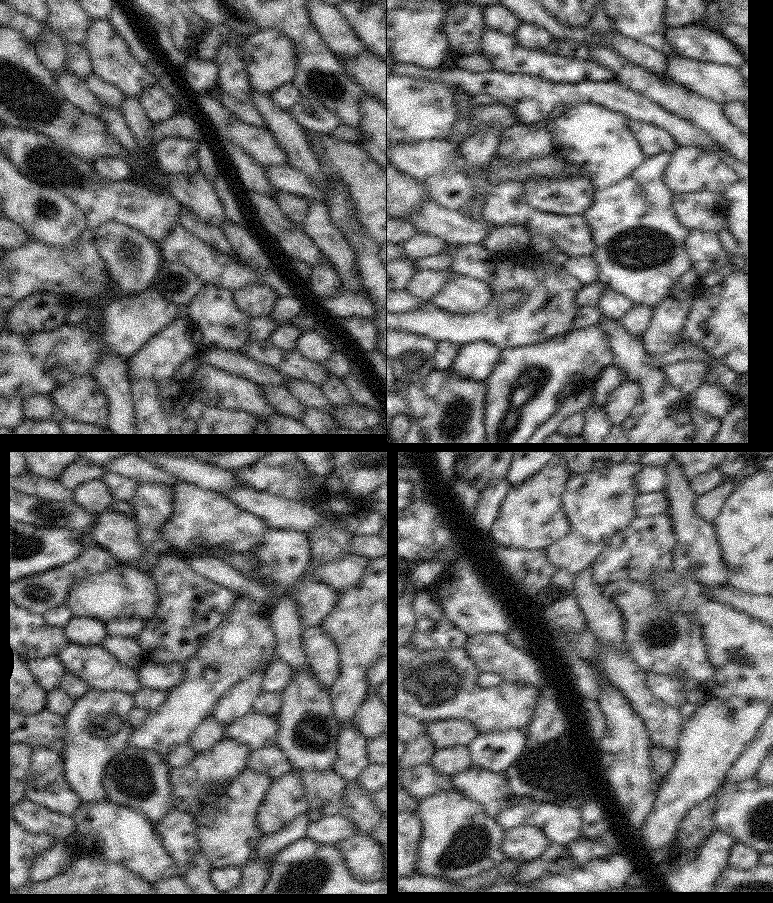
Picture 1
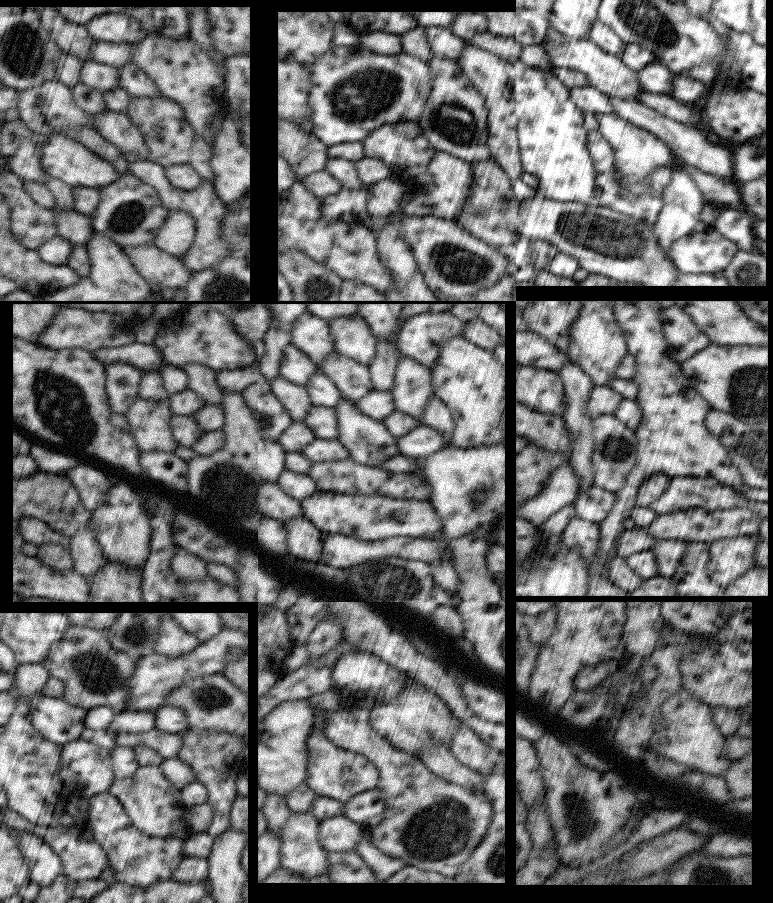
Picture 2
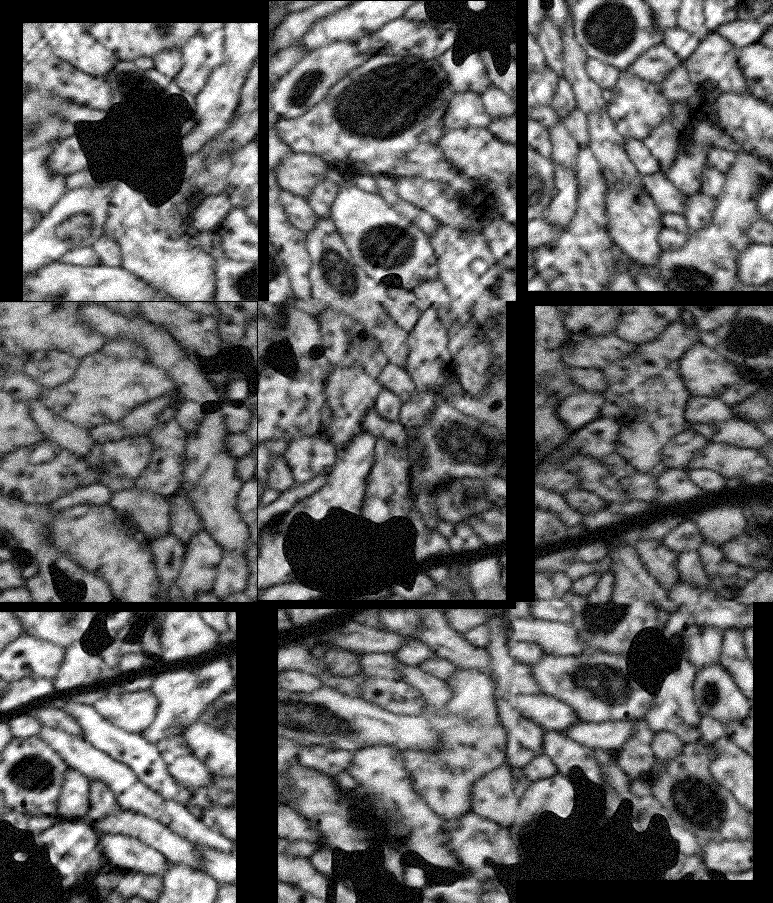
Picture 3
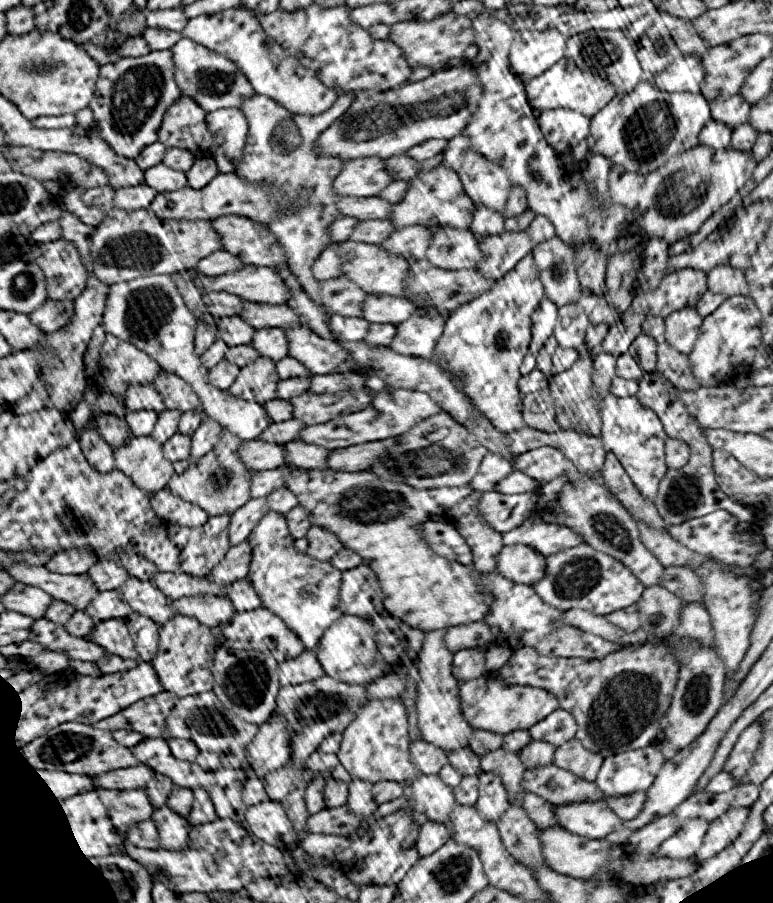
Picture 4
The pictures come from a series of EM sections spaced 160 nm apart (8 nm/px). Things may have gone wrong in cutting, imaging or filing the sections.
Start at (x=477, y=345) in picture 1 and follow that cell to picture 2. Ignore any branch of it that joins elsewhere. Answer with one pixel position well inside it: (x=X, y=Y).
(x=424, y=442)

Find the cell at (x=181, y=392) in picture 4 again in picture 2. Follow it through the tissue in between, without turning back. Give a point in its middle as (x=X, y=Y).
(x=239, y=489)

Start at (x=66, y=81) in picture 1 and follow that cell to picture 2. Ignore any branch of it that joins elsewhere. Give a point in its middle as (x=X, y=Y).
(x=77, y=227)

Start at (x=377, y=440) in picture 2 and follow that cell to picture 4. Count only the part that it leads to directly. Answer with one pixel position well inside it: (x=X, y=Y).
(x=322, y=356)

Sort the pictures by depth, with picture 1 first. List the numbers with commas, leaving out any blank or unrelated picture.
1, 3, 4, 2

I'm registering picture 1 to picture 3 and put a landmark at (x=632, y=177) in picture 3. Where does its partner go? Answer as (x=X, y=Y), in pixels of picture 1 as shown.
(x=296, y=738)

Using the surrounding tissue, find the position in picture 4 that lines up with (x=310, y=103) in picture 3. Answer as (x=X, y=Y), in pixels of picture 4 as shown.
(x=684, y=684)

